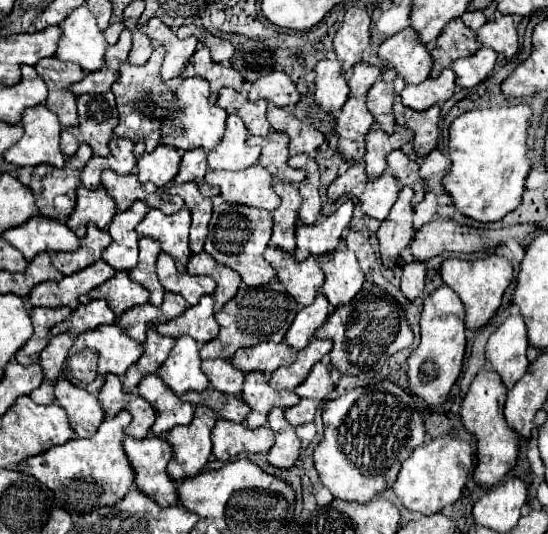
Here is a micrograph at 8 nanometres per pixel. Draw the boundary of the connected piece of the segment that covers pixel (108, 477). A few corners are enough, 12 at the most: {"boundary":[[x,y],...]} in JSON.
{"boundary":[[130,413],[106,417],[18,469],[74,517],[134,487],[122,449]]}

